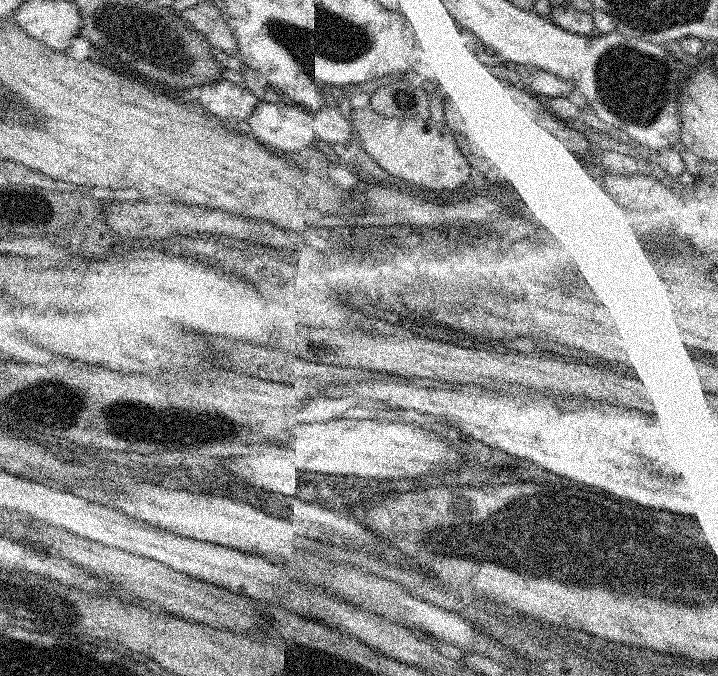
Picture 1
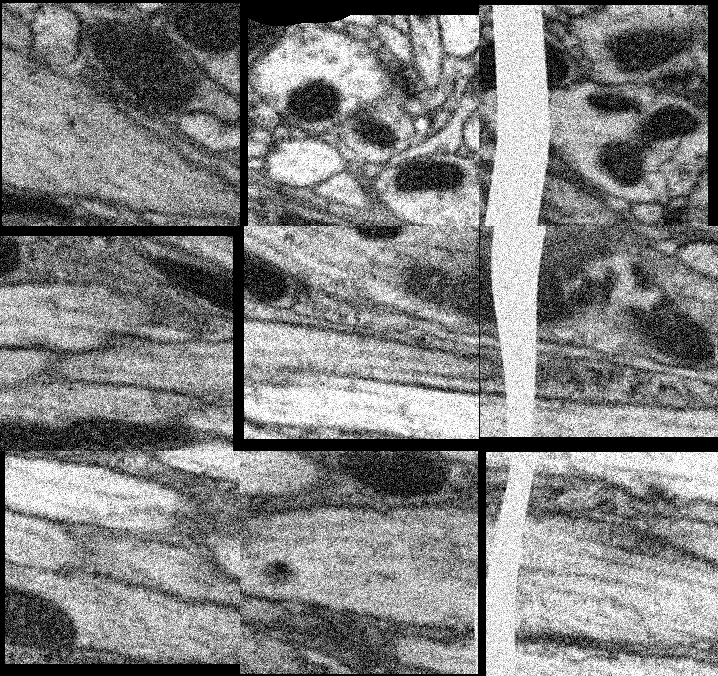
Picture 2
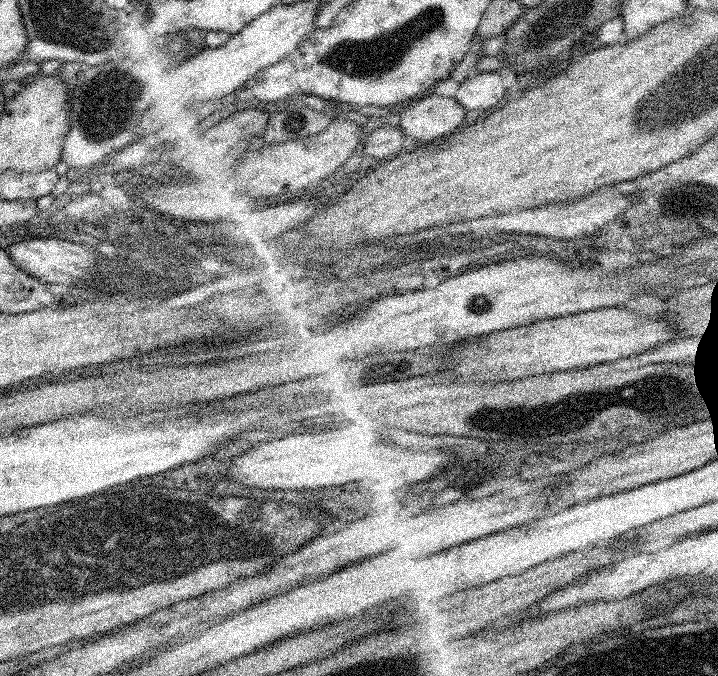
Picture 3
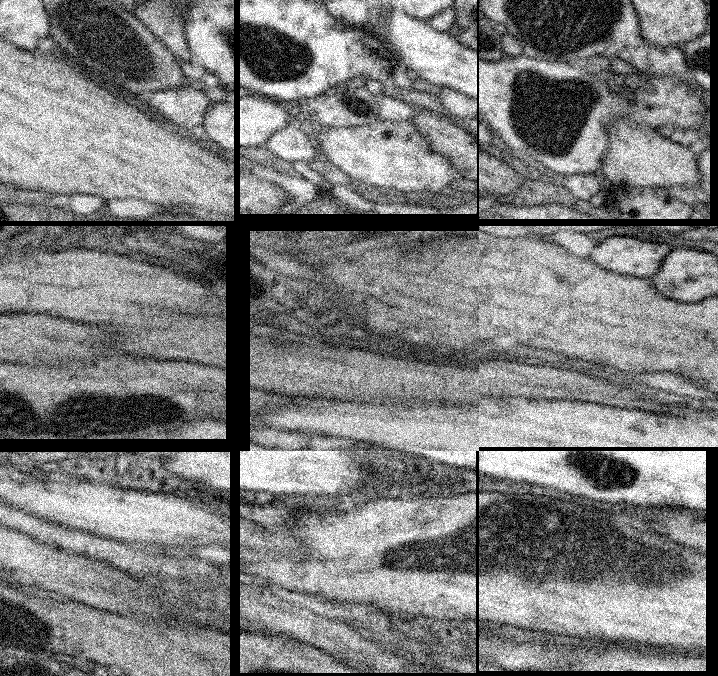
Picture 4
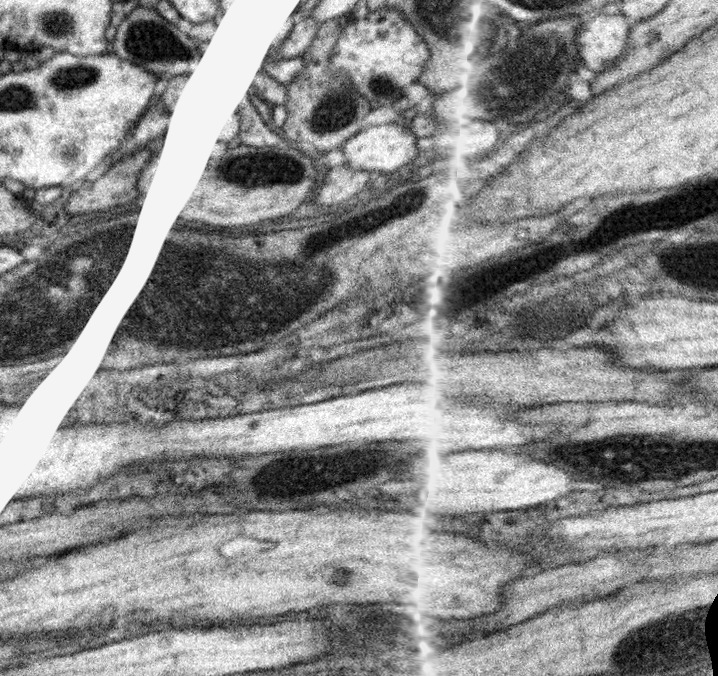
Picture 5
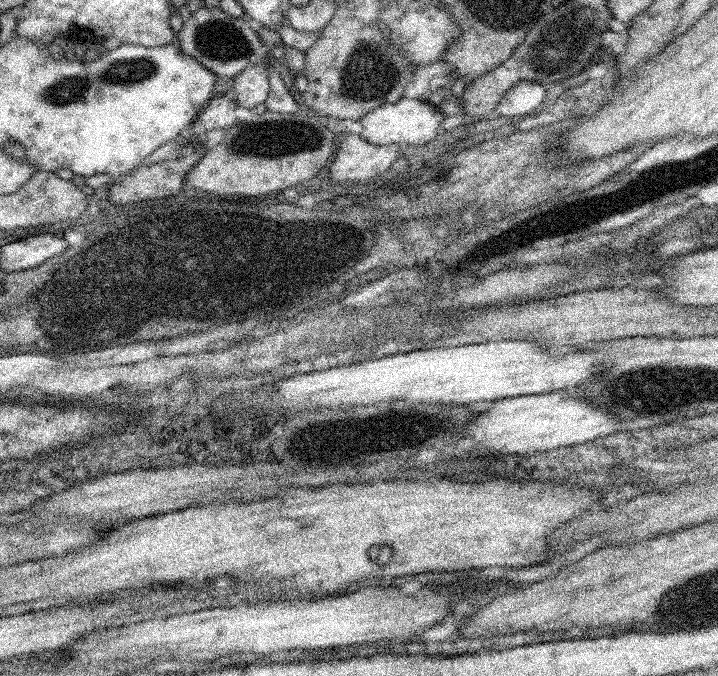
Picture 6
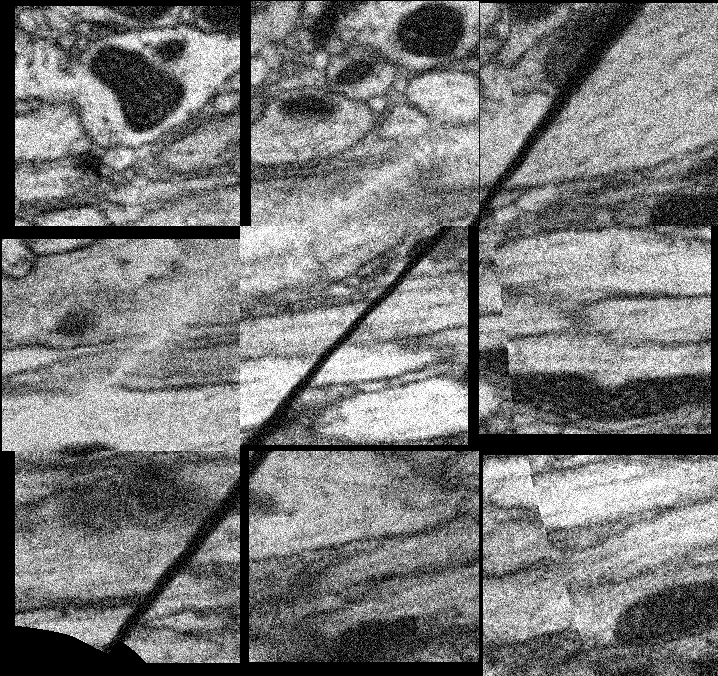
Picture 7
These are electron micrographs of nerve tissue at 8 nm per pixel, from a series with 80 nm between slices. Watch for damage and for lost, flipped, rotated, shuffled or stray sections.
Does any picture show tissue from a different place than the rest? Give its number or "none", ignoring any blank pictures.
none

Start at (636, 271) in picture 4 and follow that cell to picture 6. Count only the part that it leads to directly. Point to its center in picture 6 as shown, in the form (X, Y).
(14, 257)

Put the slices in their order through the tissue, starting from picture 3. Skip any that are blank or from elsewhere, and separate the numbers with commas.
3, 1, 4, 7, 2, 5, 6

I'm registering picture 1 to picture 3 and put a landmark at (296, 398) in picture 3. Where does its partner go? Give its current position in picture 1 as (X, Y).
(418, 391)

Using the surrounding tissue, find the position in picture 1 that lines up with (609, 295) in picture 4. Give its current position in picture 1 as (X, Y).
(697, 269)

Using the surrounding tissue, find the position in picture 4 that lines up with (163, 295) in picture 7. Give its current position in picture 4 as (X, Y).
(535, 314)

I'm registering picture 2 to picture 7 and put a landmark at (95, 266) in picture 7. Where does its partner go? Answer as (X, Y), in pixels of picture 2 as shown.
(666, 289)

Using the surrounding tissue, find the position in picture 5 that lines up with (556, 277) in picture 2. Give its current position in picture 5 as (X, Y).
(171, 292)

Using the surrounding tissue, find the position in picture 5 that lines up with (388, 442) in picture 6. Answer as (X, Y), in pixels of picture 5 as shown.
(361, 473)

